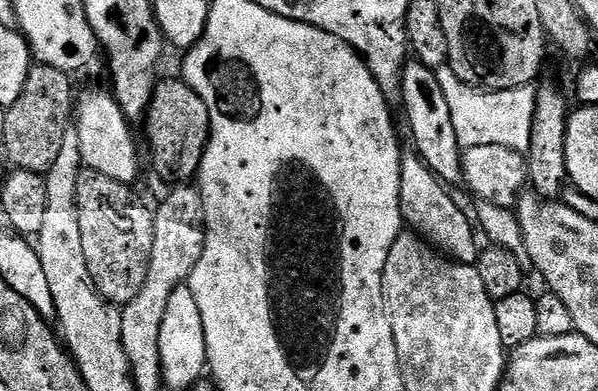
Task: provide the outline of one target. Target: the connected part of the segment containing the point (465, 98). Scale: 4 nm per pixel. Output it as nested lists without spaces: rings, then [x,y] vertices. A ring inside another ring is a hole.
[[[451,66],[442,68],[441,78],[447,88],[449,109],[457,125],[460,147],[477,145],[503,145],[514,151],[526,152],[532,139],[533,113],[535,112],[536,88],[518,87],[508,91],[489,91],[470,87],[453,73]]]

